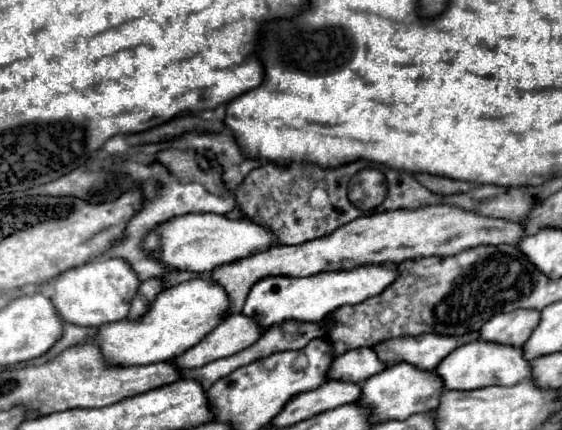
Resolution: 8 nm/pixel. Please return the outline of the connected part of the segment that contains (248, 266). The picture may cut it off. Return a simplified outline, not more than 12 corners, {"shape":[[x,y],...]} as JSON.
{"shape":[[426,205],[218,265],[228,315],[266,277],[518,243],[518,223]]}

